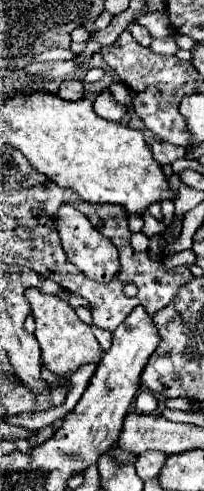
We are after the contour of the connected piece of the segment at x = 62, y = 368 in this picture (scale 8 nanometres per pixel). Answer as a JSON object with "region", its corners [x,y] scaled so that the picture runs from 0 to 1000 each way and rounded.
{"region":[[[132,587],[123,607],[152,619],[152,640],[181,660],[172,688],[191,692],[191,705],[201,705],[201,733],[240,758],[299,770],[338,770],[407,741],[485,741],[495,705],[456,684],[446,664],[377,652],[368,631],[328,615],[289,611],[260,599],[211,599],[191,587]]]}

